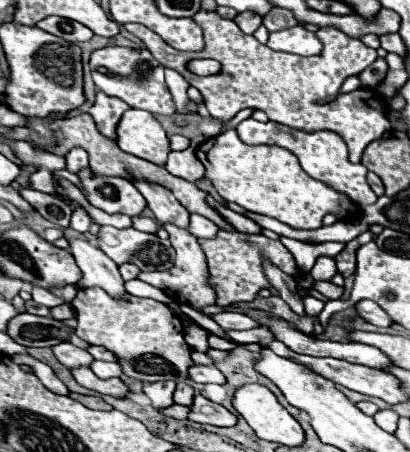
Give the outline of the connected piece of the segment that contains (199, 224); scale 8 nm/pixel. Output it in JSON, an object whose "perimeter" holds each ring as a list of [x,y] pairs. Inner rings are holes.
{"perimeter":[[[191,213],[187,229],[189,229],[191,235],[195,235],[195,237],[207,237],[207,239],[211,239],[217,233],[217,225],[213,221],[209,221],[203,215],[195,215],[195,213]]]}

